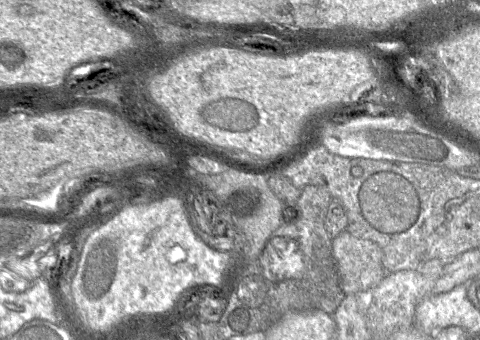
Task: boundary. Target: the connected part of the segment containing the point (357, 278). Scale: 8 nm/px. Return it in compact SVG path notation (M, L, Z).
M344 231L332 239L332 250L346 295L377 286L387 274L382 264L382 251L370 240Z

